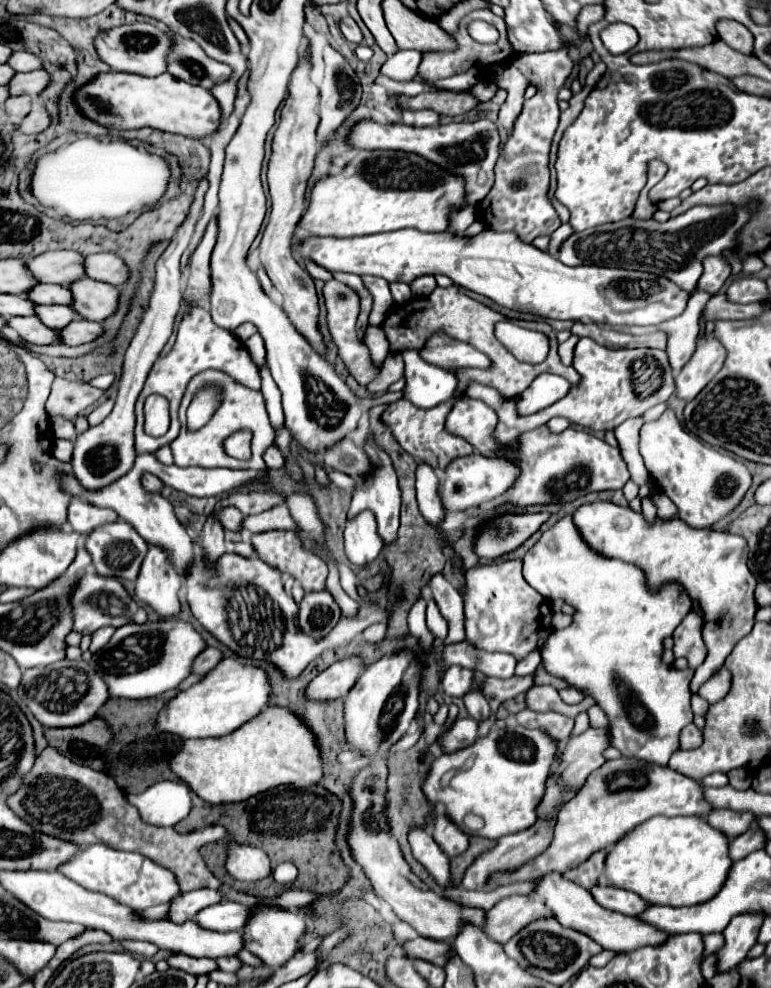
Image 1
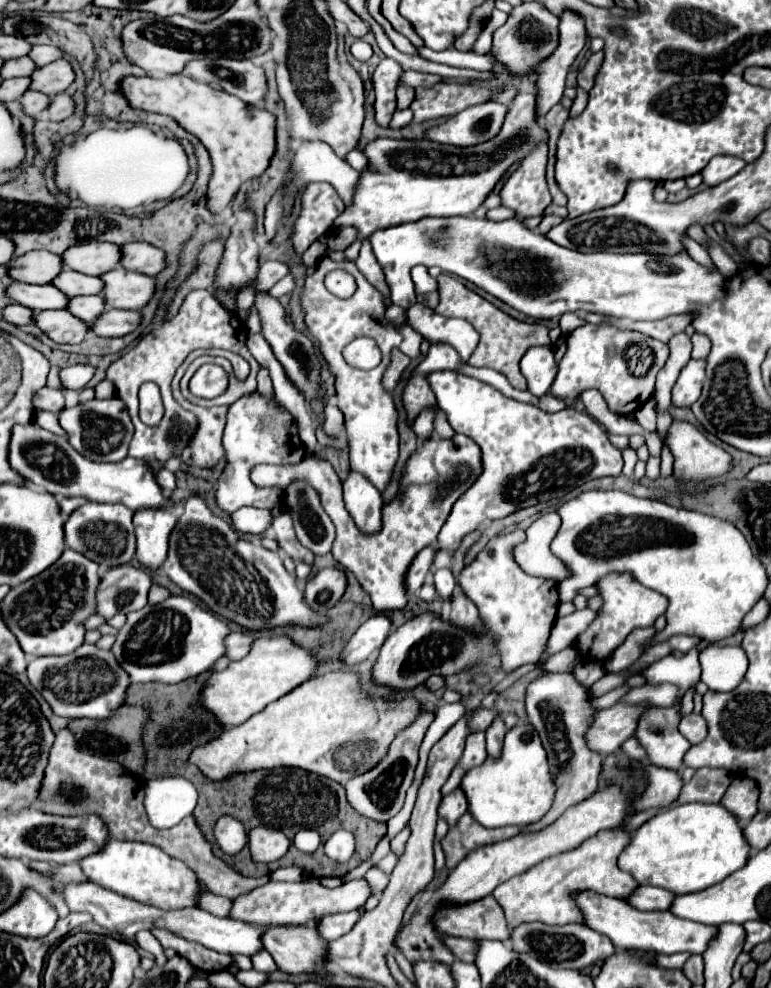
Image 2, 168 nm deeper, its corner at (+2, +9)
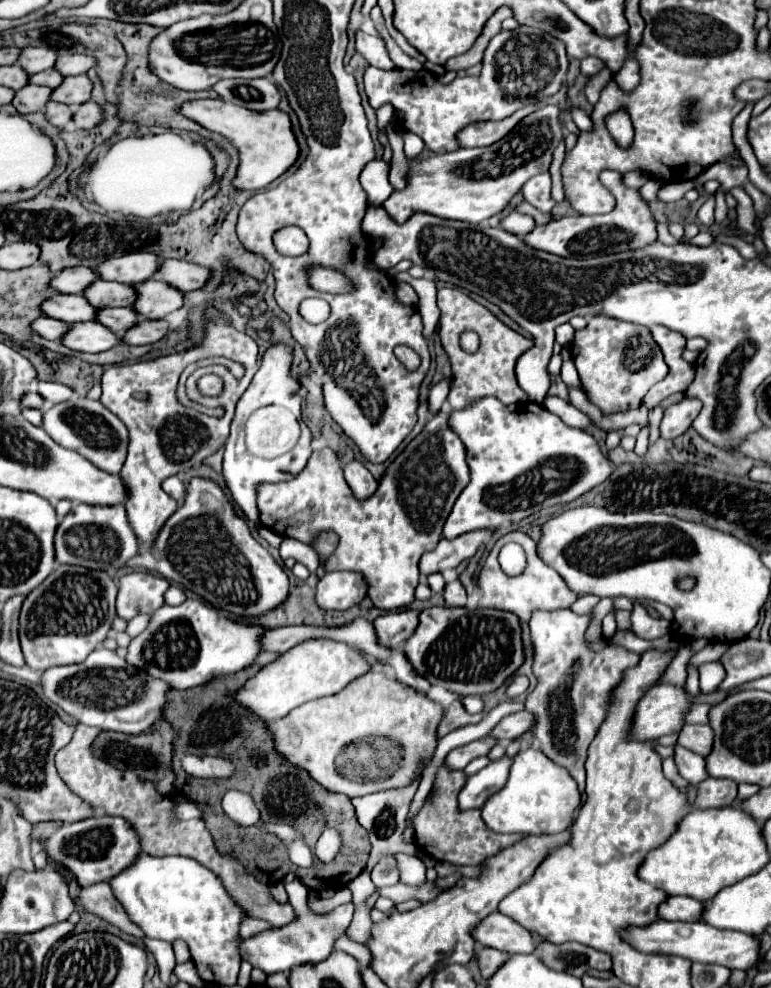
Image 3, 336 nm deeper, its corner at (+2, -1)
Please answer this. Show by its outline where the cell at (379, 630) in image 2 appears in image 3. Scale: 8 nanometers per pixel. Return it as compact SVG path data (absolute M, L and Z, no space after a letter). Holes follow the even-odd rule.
M395 610L379 616L373 624L375 624L379 644L399 650L403 648L407 638L415 632L417 622L419 622L417 610Z

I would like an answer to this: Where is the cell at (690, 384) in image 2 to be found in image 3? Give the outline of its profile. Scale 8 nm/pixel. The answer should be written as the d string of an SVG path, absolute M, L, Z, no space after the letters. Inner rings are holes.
M683 398L679 404L669 406L665 410L665 416L661 420L661 438L673 440L689 430L693 424L693 418L701 412L701 402L695 398Z

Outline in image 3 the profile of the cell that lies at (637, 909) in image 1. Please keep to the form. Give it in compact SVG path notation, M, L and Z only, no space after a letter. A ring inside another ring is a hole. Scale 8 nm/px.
M669 896L659 906L659 916L663 920L701 920L703 916L703 902L687 896Z

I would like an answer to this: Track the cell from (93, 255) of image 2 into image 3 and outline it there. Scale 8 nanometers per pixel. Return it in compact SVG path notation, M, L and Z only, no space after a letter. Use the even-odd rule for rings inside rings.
M135 252L125 254L121 258L111 258L103 262L97 272L103 280L117 280L127 284L141 284L149 278L153 278L159 270L159 258L151 252Z

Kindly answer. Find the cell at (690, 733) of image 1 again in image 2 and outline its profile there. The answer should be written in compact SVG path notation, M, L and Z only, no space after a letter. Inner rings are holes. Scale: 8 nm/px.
M687 714L681 718L679 724L679 732L691 742L691 744L699 744L705 736L707 736L707 722L703 720L701 714Z

